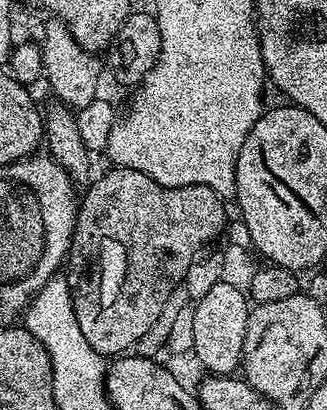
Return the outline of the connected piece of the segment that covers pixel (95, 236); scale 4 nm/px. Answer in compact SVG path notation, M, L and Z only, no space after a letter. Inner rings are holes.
M108 167L108 172L104 176L99 176L87 188L87 193L82 193L77 204L75 216L75 233L71 239L71 251L65 261L66 267L71 267L71 273L65 276L69 290L71 291L71 301L73 310L77 314L77 322L81 326L81 334L85 334L90 339L93 350L101 354L104 358L118 358L130 353L131 348L138 340L143 340L151 332L151 327L163 316L163 311L167 308L167 303L171 300L171 295L175 292L175 287L182 285L187 279L189 262L197 258L197 254L208 247L210 240L215 240L224 235L229 224L227 218L228 205L209 186L181 186L180 188L170 188L161 186L161 182L153 182L149 174L141 174L141 170L129 170L128 168Z

